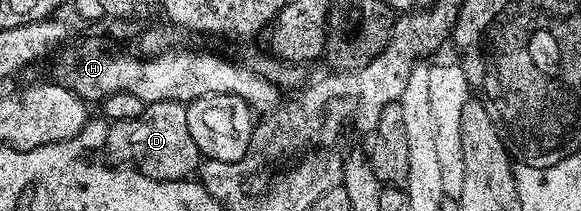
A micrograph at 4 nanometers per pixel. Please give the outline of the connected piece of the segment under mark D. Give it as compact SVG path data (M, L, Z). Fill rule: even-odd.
M159 101L145 105L138 119L111 122L106 139L107 160L120 167L136 169L142 175L159 181L183 181L191 178L202 164L202 154L198 151L198 143L194 143L194 138L190 135L190 127L186 123L187 110L187 104L182 101Z

